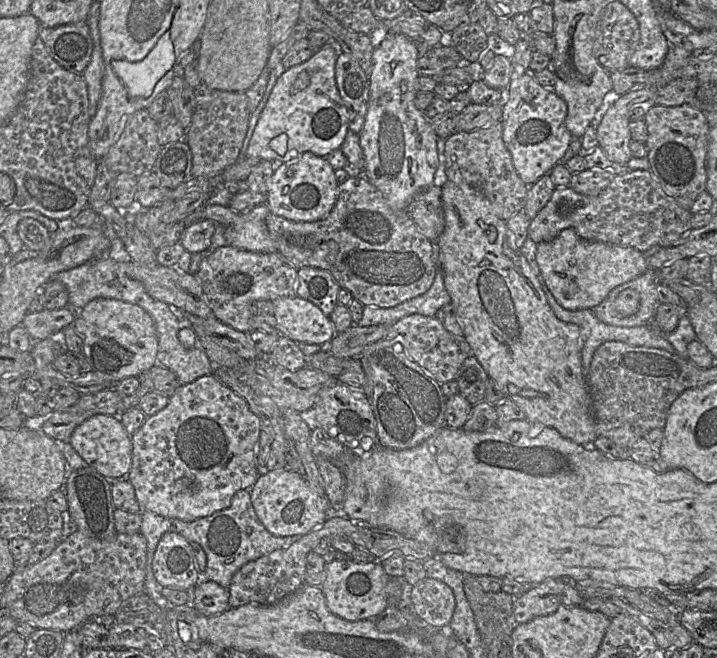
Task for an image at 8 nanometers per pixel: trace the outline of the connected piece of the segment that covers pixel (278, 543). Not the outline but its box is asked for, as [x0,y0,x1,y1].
[139,489,301,609]

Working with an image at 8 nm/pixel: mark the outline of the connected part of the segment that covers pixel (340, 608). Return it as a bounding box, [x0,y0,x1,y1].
[320,559,388,621]

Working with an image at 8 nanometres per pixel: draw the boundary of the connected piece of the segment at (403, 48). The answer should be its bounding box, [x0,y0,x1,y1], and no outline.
[359,33,439,211]

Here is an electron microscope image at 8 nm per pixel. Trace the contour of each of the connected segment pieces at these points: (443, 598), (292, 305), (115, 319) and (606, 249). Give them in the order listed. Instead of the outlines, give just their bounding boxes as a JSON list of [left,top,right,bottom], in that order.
[[411,577,455,627],[269,295,336,344],[72,298,158,384],[536,229,648,309]]

